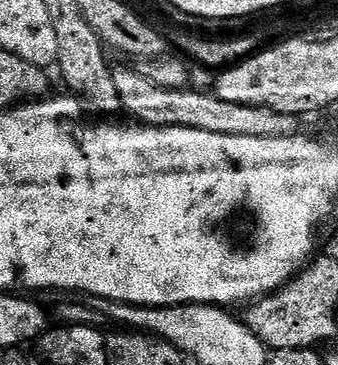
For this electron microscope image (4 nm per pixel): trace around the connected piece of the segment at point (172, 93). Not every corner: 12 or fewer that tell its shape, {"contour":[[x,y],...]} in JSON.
{"contour":[[114,68],[122,108],[152,129],[291,137],[298,118],[159,87]]}

